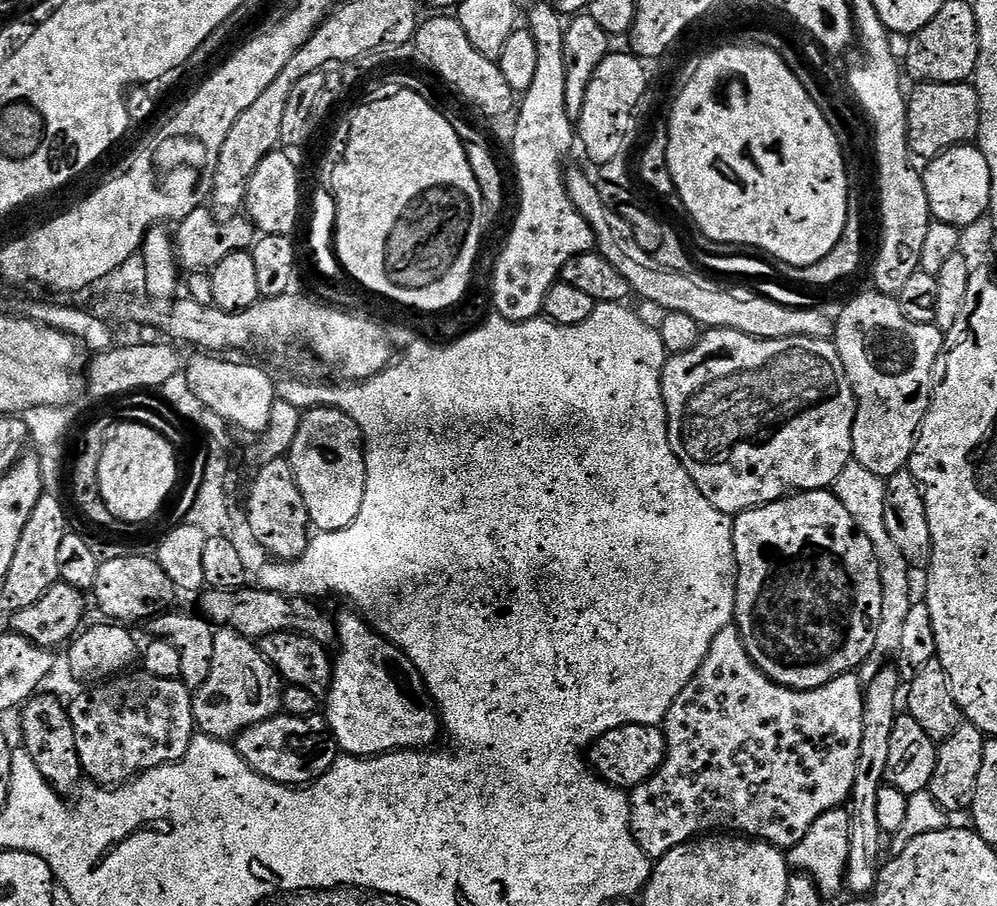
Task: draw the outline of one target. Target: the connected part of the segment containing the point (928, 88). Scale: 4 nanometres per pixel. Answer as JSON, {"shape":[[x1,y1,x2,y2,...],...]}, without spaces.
{"shape":[[971,83,962,84,922,84,910,92,908,102,908,147,913,157,921,156,924,162,941,156,946,150,959,148,962,144,972,144,980,135,980,99]]}

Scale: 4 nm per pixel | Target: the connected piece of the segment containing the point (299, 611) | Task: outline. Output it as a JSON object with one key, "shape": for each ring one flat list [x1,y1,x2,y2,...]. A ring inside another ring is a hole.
{"shape":[[255,586,237,588,235,592,208,590,200,598,201,610,199,609,199,611,202,613,203,619,216,626,230,627,253,642,259,642,265,636,273,636,275,632,295,630,300,635,308,636,322,645,332,646,336,644,336,626,333,617,319,612,311,604,311,599,300,598,293,603,287,596,277,592,267,592]]}

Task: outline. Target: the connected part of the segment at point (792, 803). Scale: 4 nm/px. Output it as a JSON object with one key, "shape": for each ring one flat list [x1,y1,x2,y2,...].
{"shape":[[735,623,718,630,718,638,714,638,714,642,710,642,710,650,706,654,702,666,698,666,694,678,690,678,690,682,682,690,682,694,678,694,678,698,674,698,674,702,666,714,662,731,668,743,668,749,662,766,653,776,646,778,646,782,631,789,630,826,638,846,649,858,659,858,670,850,674,850,674,846,682,846,705,834,739,834,744,838,772,844,781,850,790,849,798,842,802,842,802,838,806,838,810,826,814,826,814,822,818,822,818,818,822,818,822,814,835,808,844,808,849,803,854,786,858,750,862,750,864,689,865,685,855,671,846,672,843,676,826,682,826,686,818,686,801,692,776,684,752,661,748,648,742,642,742,634]]}

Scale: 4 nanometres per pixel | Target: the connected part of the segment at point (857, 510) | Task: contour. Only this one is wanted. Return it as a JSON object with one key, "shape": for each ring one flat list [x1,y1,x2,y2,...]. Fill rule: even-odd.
{"shape":[[855,462,846,466,842,474,838,474,834,491,838,502,850,510,850,518,854,518,857,528,874,546,876,561,880,567,880,581,882,582,882,618,880,619,879,635,881,637,899,633,902,622,906,622,910,614,910,606,914,602,912,596,913,569,909,568,906,558,902,558,902,550,890,538,890,530,886,530,886,490,884,489,885,477,870,474,866,466]]}

